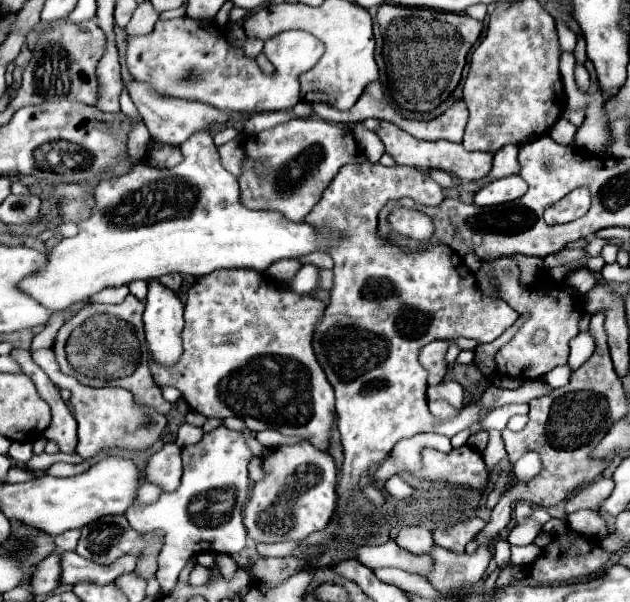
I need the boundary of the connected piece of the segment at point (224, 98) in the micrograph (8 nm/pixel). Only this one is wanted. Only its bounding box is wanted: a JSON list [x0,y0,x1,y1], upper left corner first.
[127,16,325,112]

